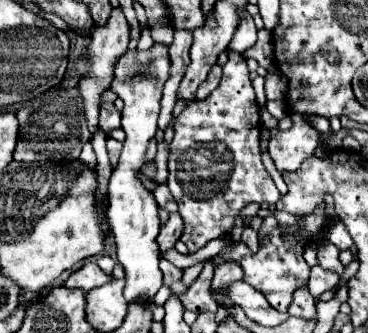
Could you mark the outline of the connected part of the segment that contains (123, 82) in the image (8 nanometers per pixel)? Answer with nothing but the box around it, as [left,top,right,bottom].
[107,42,169,302]

